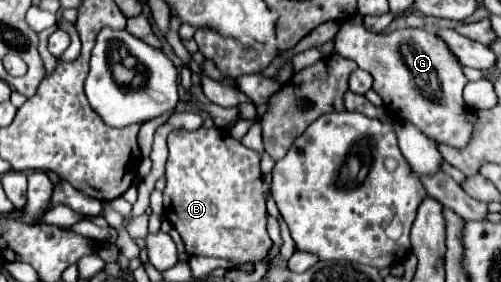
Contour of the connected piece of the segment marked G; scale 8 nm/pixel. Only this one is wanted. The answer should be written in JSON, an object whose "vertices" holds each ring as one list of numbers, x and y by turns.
{"vertices":[[352,16,340,24,334,38,334,50,372,74,374,90,392,118,412,122,436,142,456,148,464,148,468,144,472,124,464,118,462,98,462,90,468,80,462,74,458,60,438,36,418,28,400,28,388,36,380,36,364,28,362,16]]}

